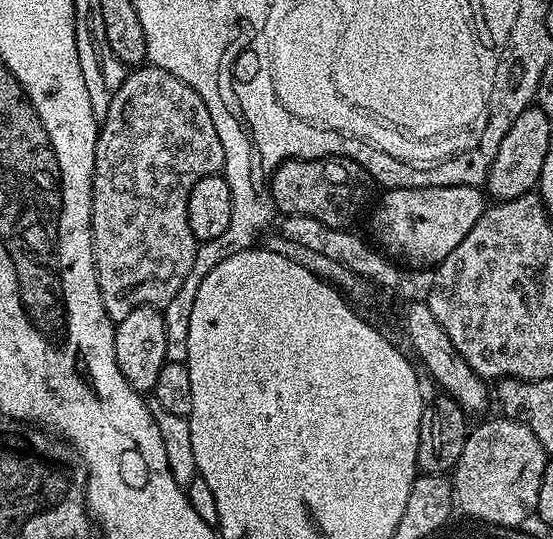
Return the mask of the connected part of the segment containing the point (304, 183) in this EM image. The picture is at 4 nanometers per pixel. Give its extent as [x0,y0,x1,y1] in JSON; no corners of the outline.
[269,156,373,229]

